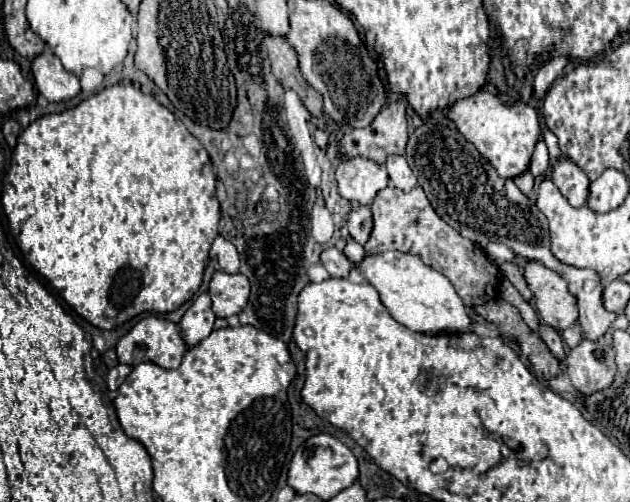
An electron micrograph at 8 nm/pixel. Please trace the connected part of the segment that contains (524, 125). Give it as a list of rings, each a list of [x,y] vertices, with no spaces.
[[[477,91],[475,95],[453,103],[447,115],[463,133],[463,137],[471,141],[505,179],[513,179],[529,167],[533,147],[541,137],[537,111],[531,105],[519,101],[517,105],[507,107],[495,95],[487,91]]]

